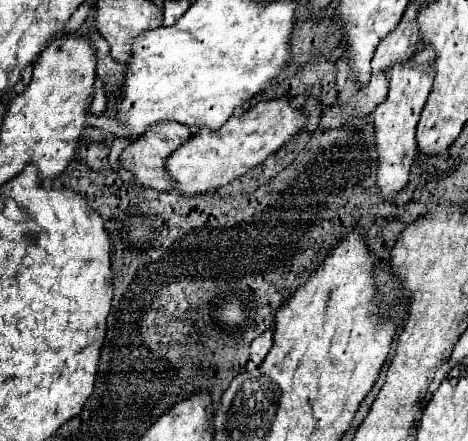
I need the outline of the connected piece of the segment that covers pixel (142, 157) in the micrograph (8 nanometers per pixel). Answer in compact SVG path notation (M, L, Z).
M158 123L158 125L152 125L134 143L130 143L122 151L120 165L126 171L130 171L140 185L156 189L156 191L168 191L168 189L174 187L174 183L172 183L172 179L168 177L168 173L164 169L164 161L174 149L178 149L182 143L186 143L190 139L190 135L192 135L192 131L186 125L180 125L180 123Z

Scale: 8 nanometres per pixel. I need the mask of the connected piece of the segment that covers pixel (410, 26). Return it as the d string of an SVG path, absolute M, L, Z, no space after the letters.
M410 3L396 29L380 41L372 57L372 73L386 73L396 63L406 63L418 49L418 11L420 5Z

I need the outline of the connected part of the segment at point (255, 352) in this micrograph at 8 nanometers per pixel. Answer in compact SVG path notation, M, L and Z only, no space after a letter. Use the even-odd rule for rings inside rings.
M272 329L264 331L264 333L252 343L252 357L250 357L252 363L254 363L254 365L260 365L260 363L264 361L264 357L268 355L270 347L272 347Z

